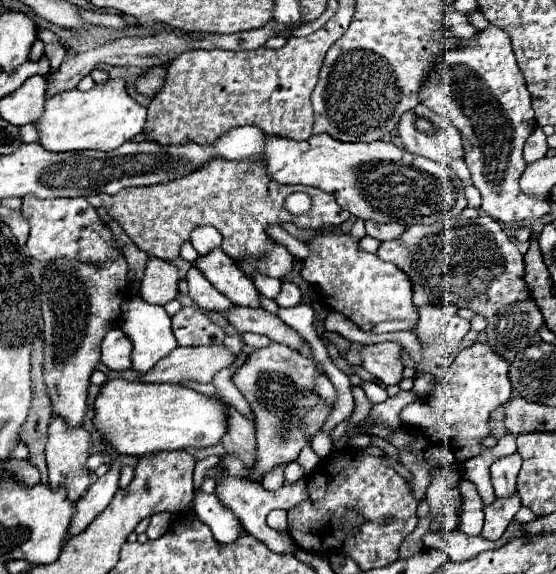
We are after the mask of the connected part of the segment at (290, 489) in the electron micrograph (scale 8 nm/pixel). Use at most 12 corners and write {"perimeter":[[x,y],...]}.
{"perimeter":[[207,469],[215,495],[255,539],[277,553],[295,545],[265,523],[273,509],[309,499],[307,477],[267,491],[243,477]]}

